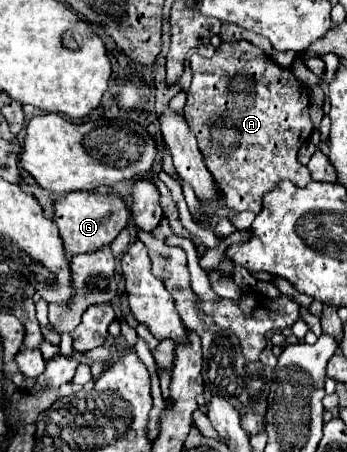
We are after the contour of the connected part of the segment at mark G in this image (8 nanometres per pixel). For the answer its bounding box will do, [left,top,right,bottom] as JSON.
[55,192,131,256]

